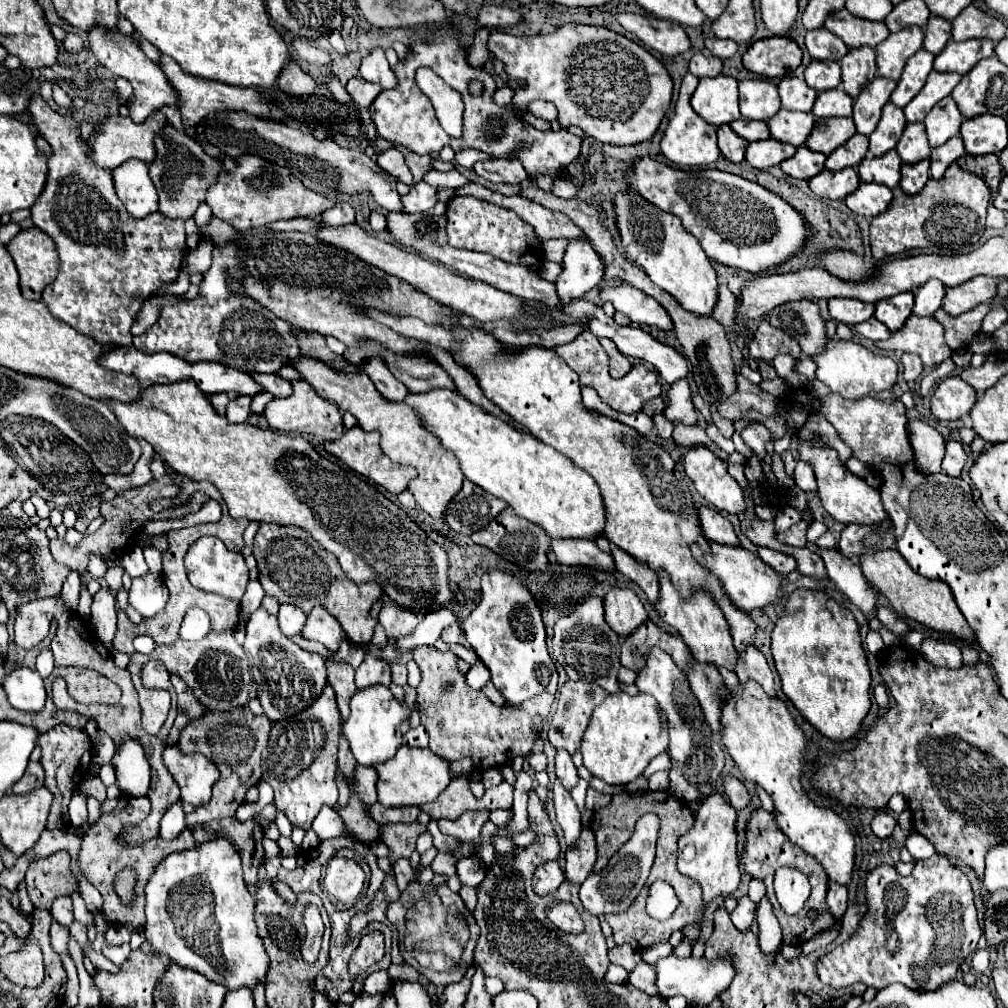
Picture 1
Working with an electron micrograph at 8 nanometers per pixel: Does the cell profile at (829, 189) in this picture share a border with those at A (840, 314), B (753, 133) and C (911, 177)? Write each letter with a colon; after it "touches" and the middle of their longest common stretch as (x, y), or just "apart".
A: apart
B: apart
C: apart

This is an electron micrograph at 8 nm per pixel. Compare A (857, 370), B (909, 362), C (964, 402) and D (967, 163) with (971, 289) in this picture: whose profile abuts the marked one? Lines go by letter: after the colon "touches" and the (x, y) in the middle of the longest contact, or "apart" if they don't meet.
A: apart
B: apart
C: apart
D: apart

